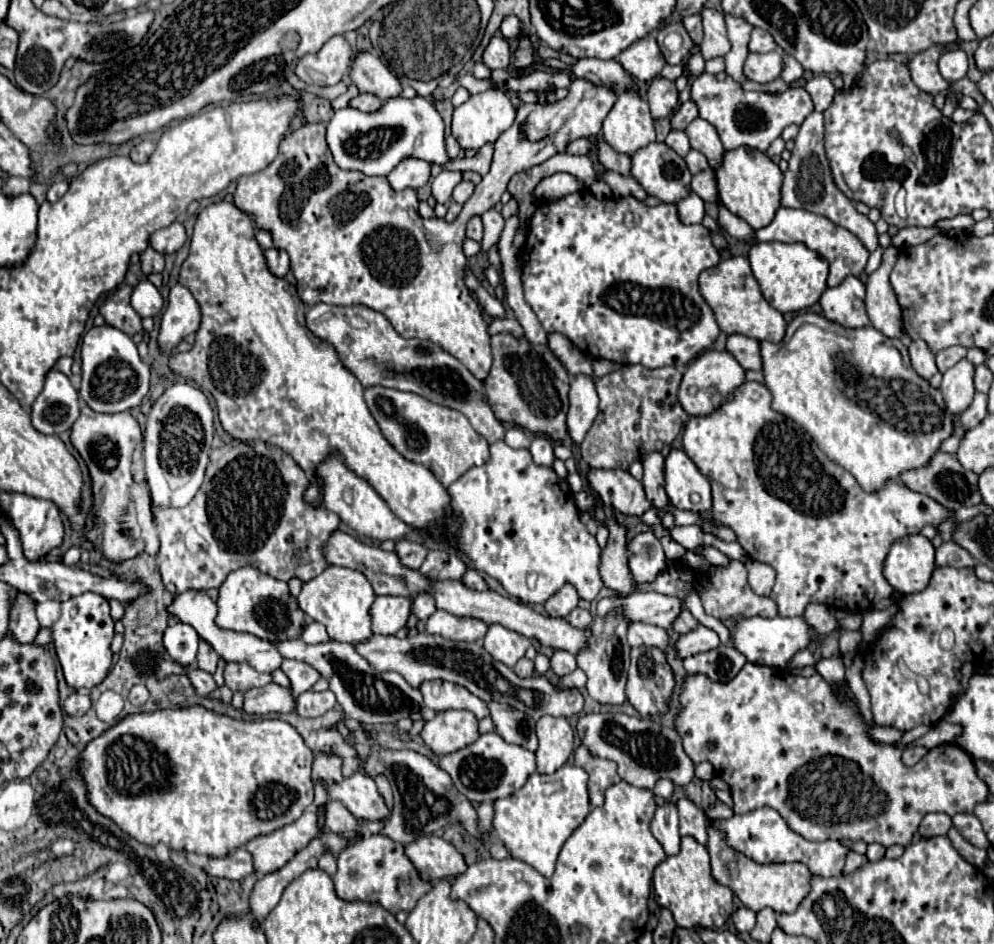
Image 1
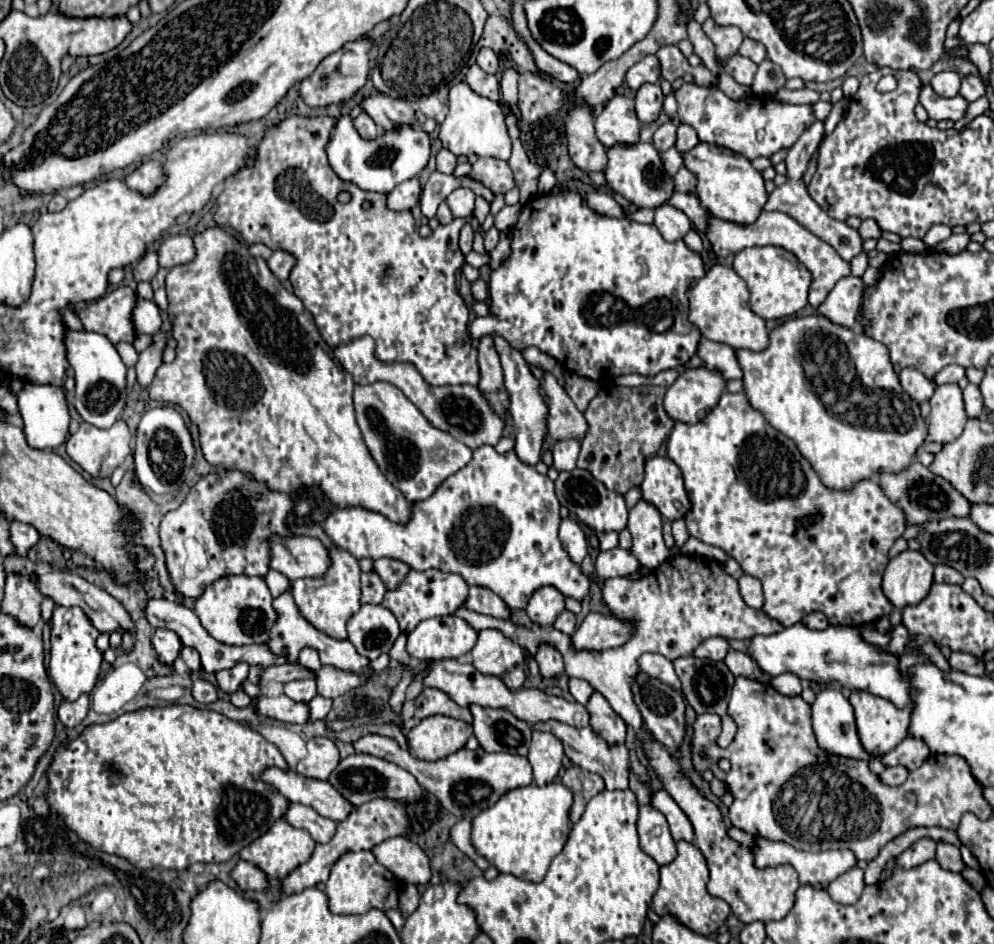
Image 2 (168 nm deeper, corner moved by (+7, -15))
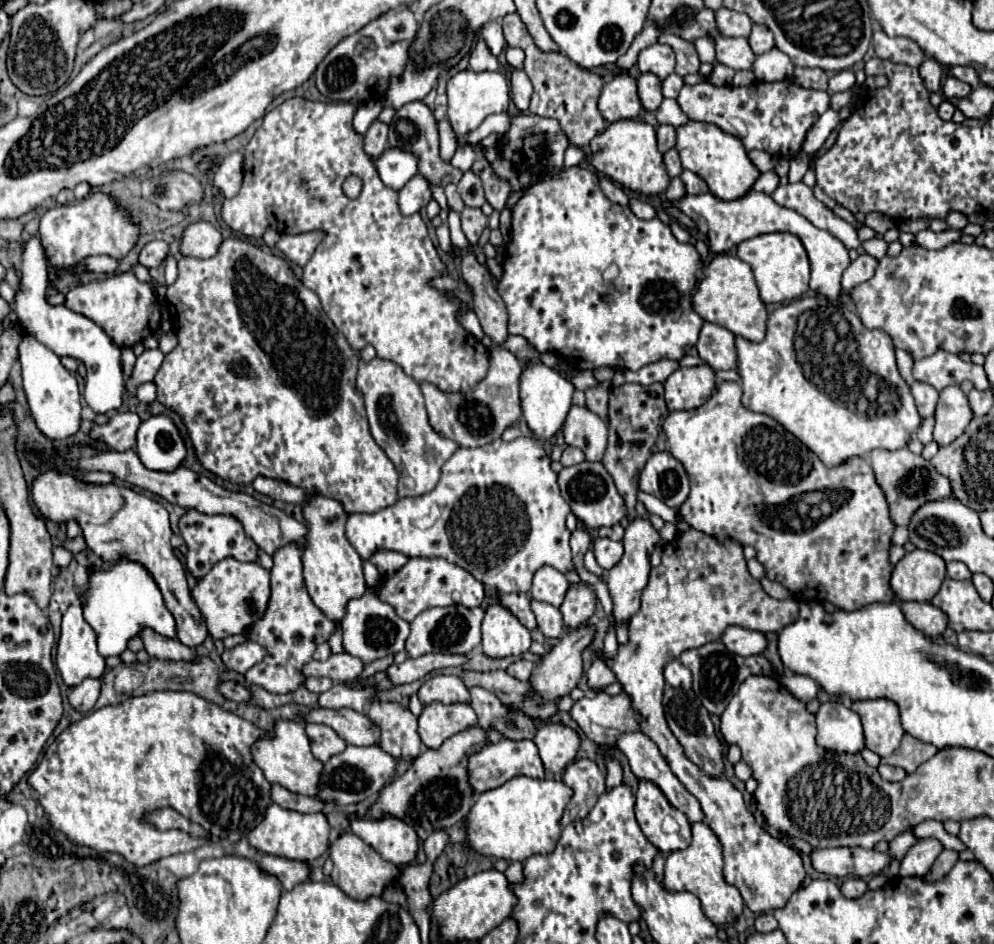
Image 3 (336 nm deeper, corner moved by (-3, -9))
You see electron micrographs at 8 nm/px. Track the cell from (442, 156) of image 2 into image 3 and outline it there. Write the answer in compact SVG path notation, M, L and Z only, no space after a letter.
M462 146L462 148L456 150L456 154L454 154L454 158L450 160L450 164L452 164L454 168L466 172L466 170L472 168L474 160L476 160L476 152L474 152L470 146Z

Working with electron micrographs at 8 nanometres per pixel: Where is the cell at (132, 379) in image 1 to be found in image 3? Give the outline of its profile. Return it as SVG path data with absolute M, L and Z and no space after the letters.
M30 238L22 252L22 278L20 290L16 294L14 310L18 314L20 326L26 334L34 336L38 342L48 346L58 356L72 356L84 362L88 370L88 384L84 388L84 400L96 414L106 414L122 406L124 376L120 362L120 348L108 338L108 334L94 324L90 318L68 310L66 306L50 306L44 298L44 282L48 282L48 262L38 238Z

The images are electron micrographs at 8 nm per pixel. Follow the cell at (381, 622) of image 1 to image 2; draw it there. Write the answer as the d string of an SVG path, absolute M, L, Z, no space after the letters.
M364 604L348 620L348 640L356 646L358 654L370 660L388 652L398 638L400 628L394 614L384 606Z

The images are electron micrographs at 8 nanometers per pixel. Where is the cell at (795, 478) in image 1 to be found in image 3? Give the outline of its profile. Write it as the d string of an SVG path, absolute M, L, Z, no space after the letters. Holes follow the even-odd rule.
M720 382L716 384L716 390L712 394L712 398L708 398L708 402L704 402L702 406L694 408L694 410L686 410L686 412L670 412L662 424L662 432L666 434L666 442L668 442L668 450L670 454L682 462L682 466L688 472L688 480L690 480L690 494L684 500L684 504L680 504L678 514L684 522L688 522L692 528L714 536L716 540L724 540L734 538L740 544L750 544L756 548L758 552L758 562L764 564L766 568L766 576L770 580L776 580L780 584L784 584L790 592L794 592L794 596L798 600L828 600L834 606L842 608L842 610L858 610L866 604L872 602L890 602L892 600L892 592L890 592L890 572L892 572L892 564L888 562L888 550L892 544L892 532L894 532L894 524L890 520L890 512L888 512L888 502L884 498L884 492L880 490L880 486L876 484L872 466L866 458L848 458L846 462L842 462L840 466L828 468L820 462L820 458L816 454L812 454L796 436L792 436L784 426L780 426L774 418L766 416L766 414L756 414L746 410L740 404L742 398L742 388L738 382ZM766 506L780 506L778 510L782 514L774 516L774 518L766 518L764 516L764 508Z

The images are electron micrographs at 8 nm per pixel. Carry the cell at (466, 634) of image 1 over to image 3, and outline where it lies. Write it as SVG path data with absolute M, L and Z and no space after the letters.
M460 604L446 608L428 608L410 622L410 636L406 640L404 652L408 658L418 658L428 652L468 654L474 646L480 644L482 618L484 618L482 608L466 608Z

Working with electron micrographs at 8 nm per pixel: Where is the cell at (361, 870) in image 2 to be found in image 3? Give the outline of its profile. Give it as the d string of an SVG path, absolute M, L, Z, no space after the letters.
M352 832L340 834L340 836L330 844L328 854L330 854L332 862L334 862L334 870L332 870L332 874L330 874L330 876L332 876L332 882L334 882L338 888L342 888L348 896L352 896L352 898L356 898L356 900L366 900L366 898L370 898L370 896L380 896L380 894L384 892L384 888L390 886L390 884L394 884L396 878L398 878L398 874L400 874L400 870L398 870L394 864L382 860L380 854L378 854L376 850L372 850L372 846L364 844L364 842L362 842L356 834L352 834Z

